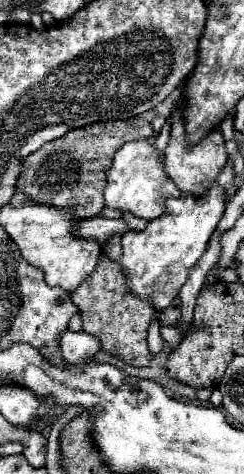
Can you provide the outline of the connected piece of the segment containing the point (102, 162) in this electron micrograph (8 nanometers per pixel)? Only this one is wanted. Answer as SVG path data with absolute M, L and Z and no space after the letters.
M141 117L117 119L117 121L99 121L93 125L71 129L67 135L45 143L39 151L25 157L21 163L17 191L25 193L37 203L47 203L55 207L75 209L75 215L81 219L91 219L103 209L103 189L107 181L107 171L113 163L115 151L135 139L153 137L151 123Z

